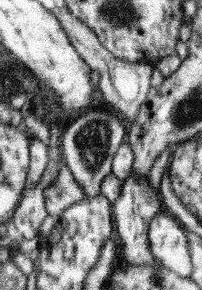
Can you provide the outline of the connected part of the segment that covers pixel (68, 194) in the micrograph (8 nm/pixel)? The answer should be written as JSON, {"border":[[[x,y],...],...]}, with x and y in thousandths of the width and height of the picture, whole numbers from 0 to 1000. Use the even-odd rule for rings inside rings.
{"border":[[[302,545],[277,614],[208,659],[228,731],[267,752],[292,752],[351,710],[401,690],[431,690],[406,672],[411,662],[371,631],[356,593]]]}

